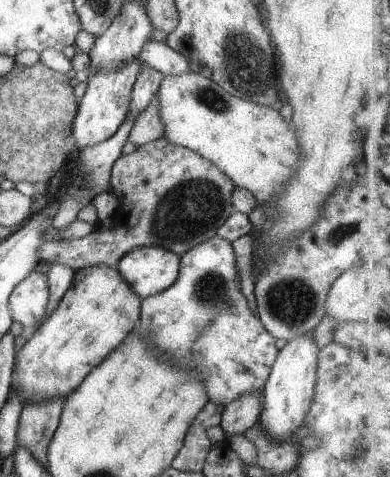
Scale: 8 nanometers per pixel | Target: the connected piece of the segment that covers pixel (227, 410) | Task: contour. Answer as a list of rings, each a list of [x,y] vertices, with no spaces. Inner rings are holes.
[[[250,392],[223,407],[218,425],[221,427],[225,439],[232,434],[246,433],[256,423],[261,410],[260,399],[260,392]]]

